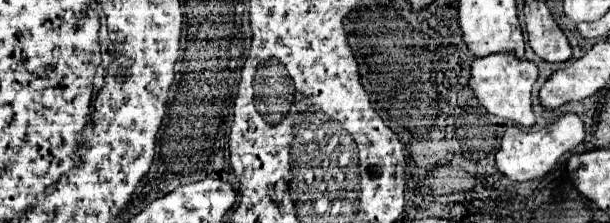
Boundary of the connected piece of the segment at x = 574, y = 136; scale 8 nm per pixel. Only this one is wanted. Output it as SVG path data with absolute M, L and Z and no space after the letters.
M566 112L558 116L552 124L536 130L536 132L524 132L520 126L508 126L500 150L496 154L496 168L508 176L510 180L526 182L526 180L536 180L550 172L554 164L560 160L560 156L572 148L576 148L584 140L584 124L578 114Z

